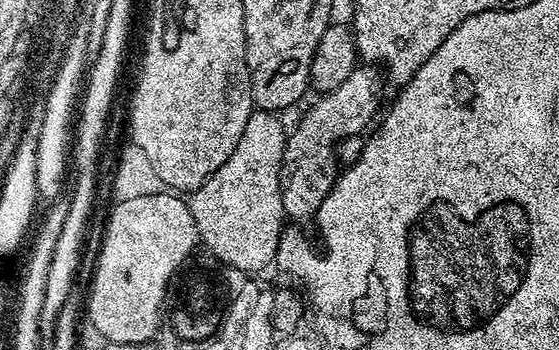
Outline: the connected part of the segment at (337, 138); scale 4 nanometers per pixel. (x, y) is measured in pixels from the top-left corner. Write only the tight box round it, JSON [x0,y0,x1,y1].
[280,66,384,225]

